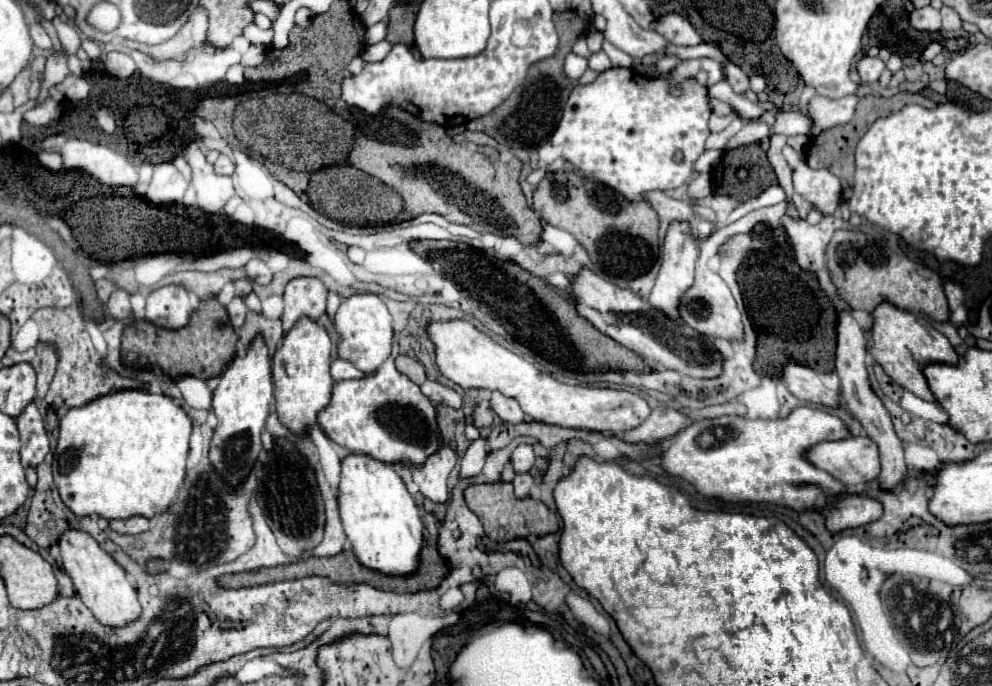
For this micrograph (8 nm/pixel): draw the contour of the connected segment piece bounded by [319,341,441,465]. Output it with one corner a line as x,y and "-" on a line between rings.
393,341
393,353
391,357
379,367
375,375
363,377
363,379
349,379
343,383
333,383
331,389
331,403
323,411
319,411
319,427
339,445
343,445
347,451
353,453
367,453
379,461
385,463
415,463
421,465
431,453
435,453
441,445
439,437
439,425
435,419
435,407
431,401
419,391
419,387
409,381
405,375
401,375
393,361
399,355
397,341

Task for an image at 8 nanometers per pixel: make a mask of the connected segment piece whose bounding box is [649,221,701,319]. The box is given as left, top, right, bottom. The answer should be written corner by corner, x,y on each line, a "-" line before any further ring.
671,221
665,243
663,243
663,263
655,281
655,287
649,295
649,303
661,311
665,311
669,317
677,319
677,305
681,295
693,285
693,271
695,271
695,261
699,257
699,245
701,239
697,239
691,231
689,221

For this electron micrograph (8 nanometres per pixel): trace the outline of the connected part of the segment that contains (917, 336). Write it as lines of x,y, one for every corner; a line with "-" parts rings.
887,301
877,305
875,311
871,313
871,317
873,317
873,325
871,325
871,331
869,331
871,345
869,345
867,351
873,355
873,359
901,387
909,389
911,393
915,393
917,397
921,397
925,401
935,401
921,369
931,361
935,361
935,363
957,363
957,353
953,351
947,337
941,335
923,317
915,317
913,313
903,311
903,309
891,305

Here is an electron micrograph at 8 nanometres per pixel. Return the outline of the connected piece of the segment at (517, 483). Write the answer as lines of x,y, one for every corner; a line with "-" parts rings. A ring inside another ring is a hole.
517,473
513,479
513,487
515,487
515,495
517,497
527,497
531,487
533,487
533,479
529,473

